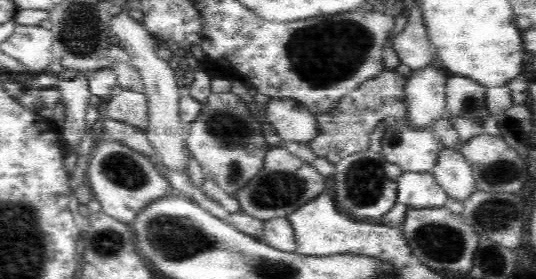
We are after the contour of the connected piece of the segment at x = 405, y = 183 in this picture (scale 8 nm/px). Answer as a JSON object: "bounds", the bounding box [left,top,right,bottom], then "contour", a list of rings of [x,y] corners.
{"bounds":[397,172,449,209],"contour":[[[403,172],[397,185],[397,202],[410,209],[442,207],[449,195],[432,172]]]}

